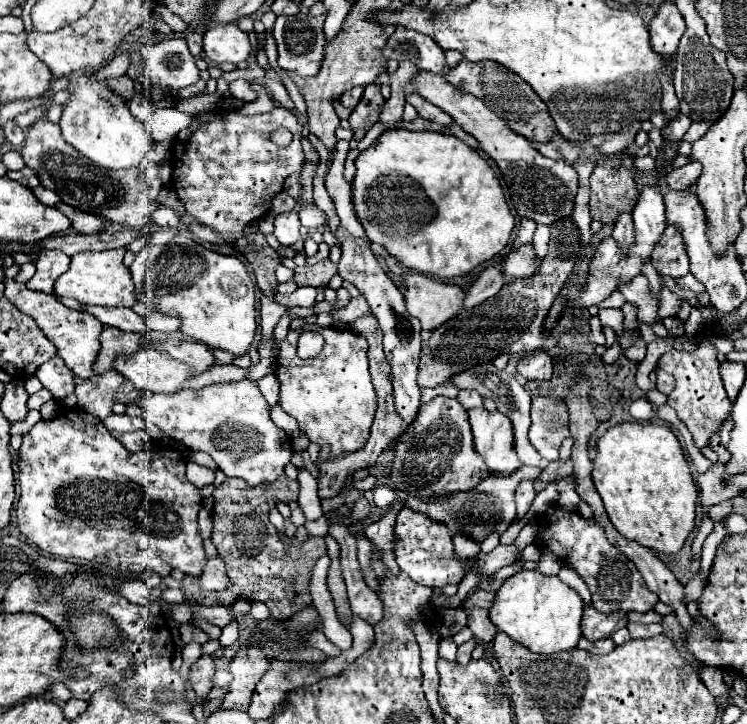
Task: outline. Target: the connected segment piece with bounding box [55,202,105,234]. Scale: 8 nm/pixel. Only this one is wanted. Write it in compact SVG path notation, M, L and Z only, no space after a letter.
M57 202L55 208L59 212L63 212L71 220L71 228L81 232L81 234L95 234L95 232L101 232L105 228L105 222L95 218L95 214L81 214L81 210L73 210L71 206L67 206L63 202Z

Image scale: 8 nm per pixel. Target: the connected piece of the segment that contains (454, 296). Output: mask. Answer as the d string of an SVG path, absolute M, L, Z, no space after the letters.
M409 274L403 282L407 286L407 310L421 322L423 330L443 326L463 308L465 292L459 286L445 284L425 274Z

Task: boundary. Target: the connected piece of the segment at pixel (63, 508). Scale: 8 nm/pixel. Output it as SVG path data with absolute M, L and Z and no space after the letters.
M71 410L65 414L59 414L53 420L41 420L29 434L23 438L23 446L19 450L19 486L21 486L21 498L17 504L17 522L21 534L33 542L39 550L47 554L55 554L61 558L79 558L79 560L89 560L93 564L103 564L109 572L119 572L119 574L141 574L145 570L145 564L149 564L153 558L161 558L173 568L179 568L181 572L189 576L201 576L203 566L207 562L205 550L203 550L203 540L199 536L199 526L197 526L197 512L201 508L201 496L199 490L187 482L185 478L185 460L181 452L177 450L165 450L165 452L127 452L103 426L99 418L93 418L91 414L85 414L83 410Z

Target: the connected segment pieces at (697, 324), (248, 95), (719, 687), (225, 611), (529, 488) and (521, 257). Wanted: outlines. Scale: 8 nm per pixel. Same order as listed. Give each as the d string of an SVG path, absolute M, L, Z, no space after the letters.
M692 308L689 320L684 323L685 333L688 336L695 335L703 326L703 320L698 308Z
M235 80L231 86L229 86L229 90L231 90L231 94L235 96L235 98L245 98L245 102L253 102L259 94L251 88L251 84L247 84L245 80Z
M699 664L699 678L713 696L723 696L723 694L729 694L731 690L727 684L723 684L723 672L719 668Z
M193 606L193 614L207 618L211 624L225 628L227 624L233 622L233 612L225 606Z
M525 480L517 486L517 492L515 492L515 502L517 502L517 516L515 516L515 522L517 520L523 520L525 514L529 512L531 504L535 500L535 488L533 488L533 482Z
M523 246L517 252L511 252L505 262L503 262L503 272L505 280L515 280L515 278L529 278L531 274L537 272L537 262L535 262L533 246Z

